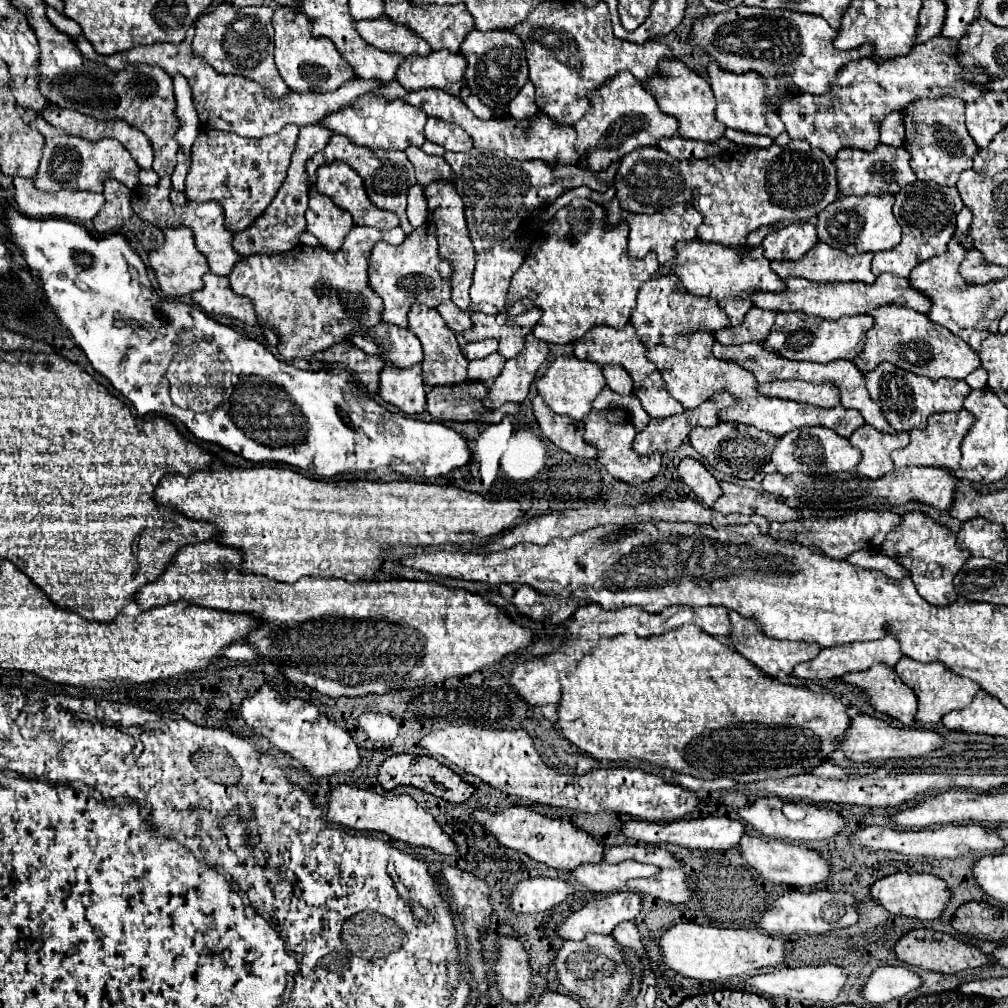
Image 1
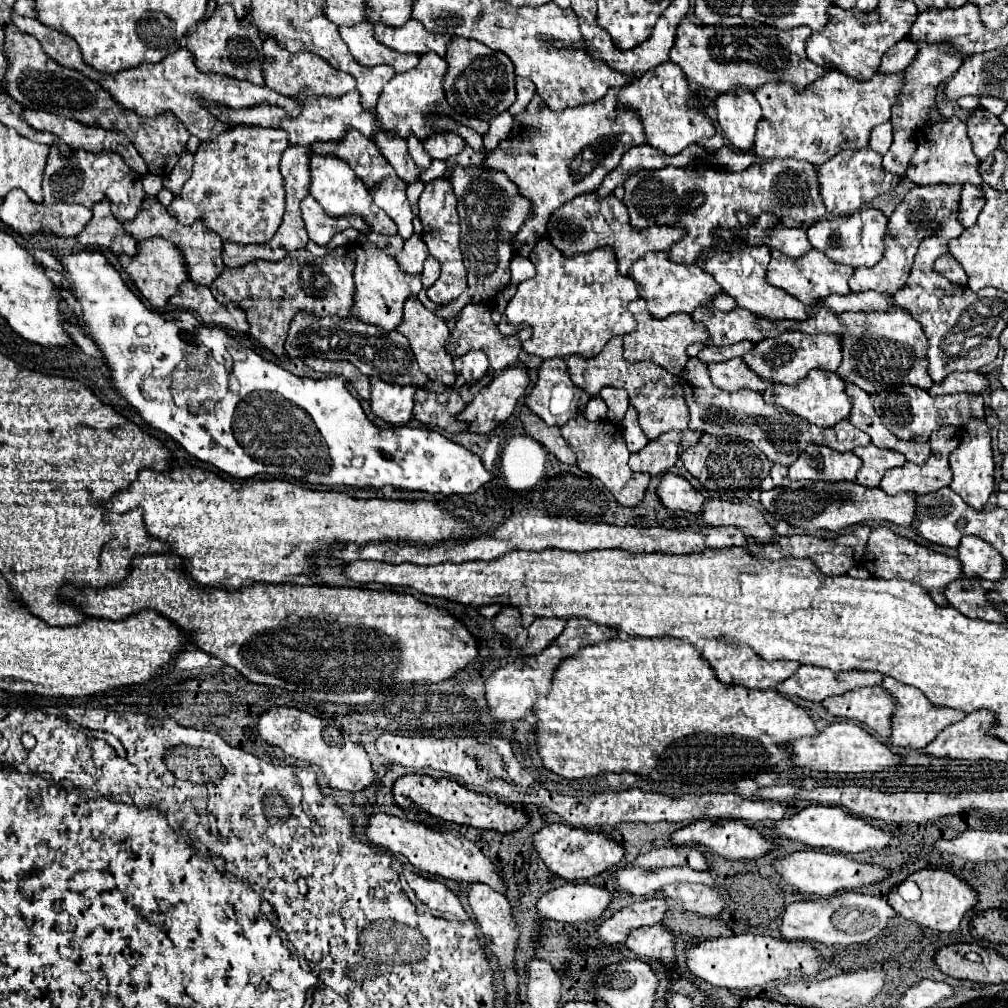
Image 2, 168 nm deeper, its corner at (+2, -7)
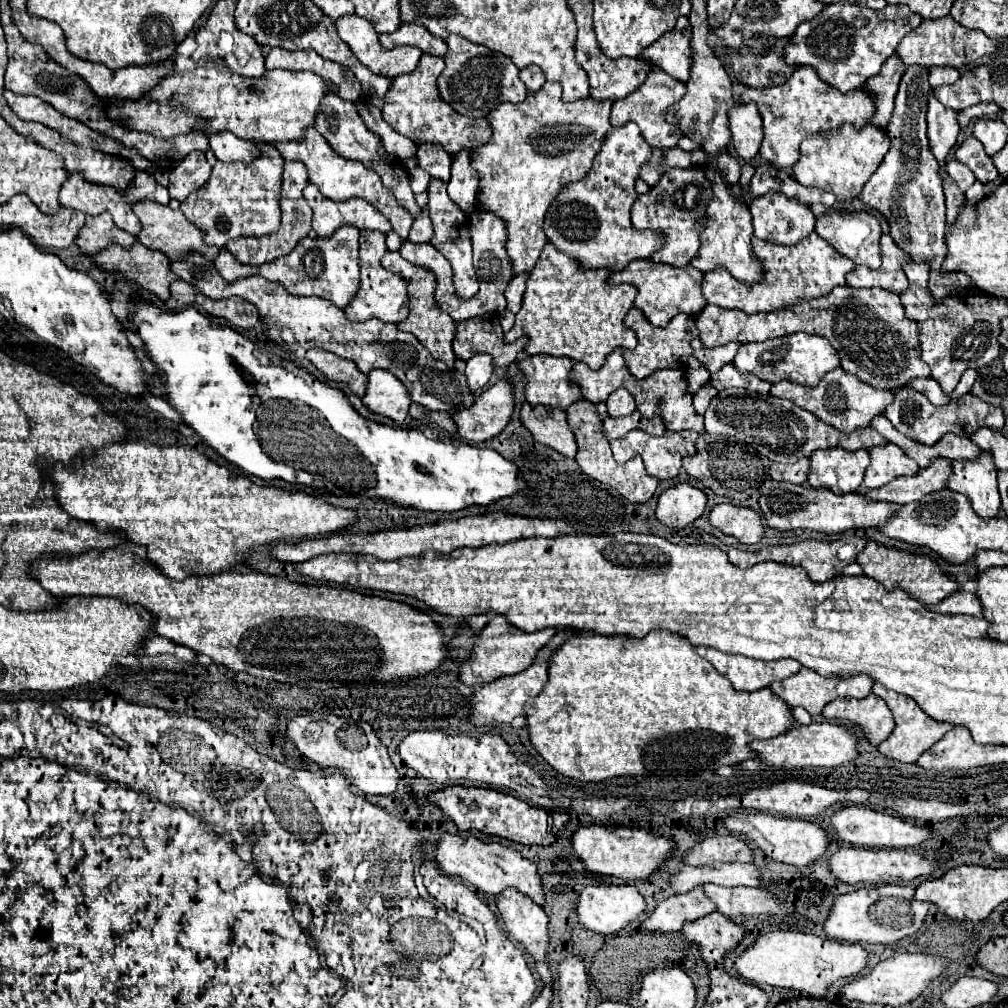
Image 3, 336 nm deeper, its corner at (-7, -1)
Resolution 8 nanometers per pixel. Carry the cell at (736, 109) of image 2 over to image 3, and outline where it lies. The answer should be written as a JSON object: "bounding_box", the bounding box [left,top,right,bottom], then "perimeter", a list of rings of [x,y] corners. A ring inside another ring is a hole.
{"bounding_box":[729,103,763,161],"perimeter":[[[737,103],[729,109],[729,123],[737,155],[745,161],[751,161],[757,155],[763,139],[759,109],[755,109],[751,103]]]}

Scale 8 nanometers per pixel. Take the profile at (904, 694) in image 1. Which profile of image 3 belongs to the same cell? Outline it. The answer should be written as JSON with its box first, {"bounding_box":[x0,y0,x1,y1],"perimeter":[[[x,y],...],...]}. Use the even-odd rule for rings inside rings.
{"bounding_box":[823,693,895,745],"perimeter":[[[869,693],[863,699],[839,697],[825,705],[823,715],[829,719],[835,717],[835,719],[859,723],[873,745],[885,741],[891,729],[895,727],[895,721],[891,717],[891,711],[887,709],[887,703],[879,701],[875,693]]]}

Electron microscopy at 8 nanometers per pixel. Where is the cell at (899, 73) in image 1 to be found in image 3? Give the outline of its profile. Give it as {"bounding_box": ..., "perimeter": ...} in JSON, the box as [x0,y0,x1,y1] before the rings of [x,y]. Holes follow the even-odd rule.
{"bounding_box":[741,65,875,167],"perimeter":[[[809,65],[795,69],[795,73],[781,85],[747,89],[741,95],[741,103],[755,101],[763,117],[763,145],[761,157],[777,167],[791,167],[799,159],[799,145],[803,139],[819,133],[829,133],[839,129],[843,123],[851,123],[857,129],[871,123],[875,115],[875,99],[867,89],[853,89],[851,93],[841,93],[833,85],[827,85],[815,69]]]}

